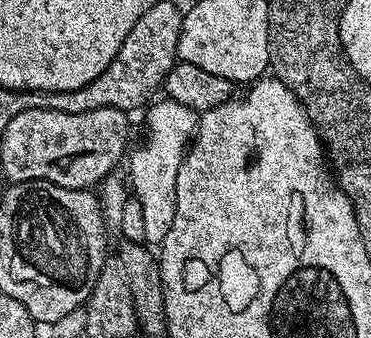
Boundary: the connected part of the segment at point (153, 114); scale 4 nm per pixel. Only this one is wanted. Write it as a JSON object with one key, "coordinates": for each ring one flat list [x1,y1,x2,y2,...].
{"coordinates":[[161,98,161,103,153,102,147,108,146,141,131,152,128,163,128,175,132,178,131,194,142,205,142,221,146,228,146,240,149,244,163,243,170,225,174,225,176,212,176,194,178,193,178,169,191,139,199,126,199,112,170,98]]}

